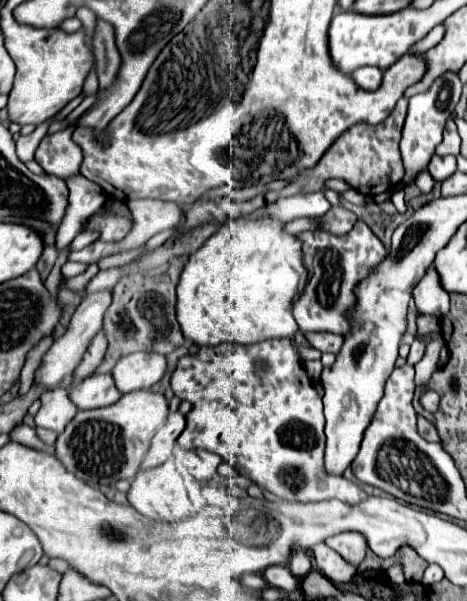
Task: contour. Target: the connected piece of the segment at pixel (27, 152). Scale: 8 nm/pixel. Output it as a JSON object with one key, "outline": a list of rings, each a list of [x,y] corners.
{"outline":[[[46,120],[44,124],[40,124],[32,134],[20,136],[20,138],[16,140],[16,154],[18,154],[18,158],[20,158],[22,162],[28,162],[28,160],[34,158],[34,152],[36,152],[36,148],[38,148],[40,140],[46,136],[48,126],[50,126],[50,120]]]}

